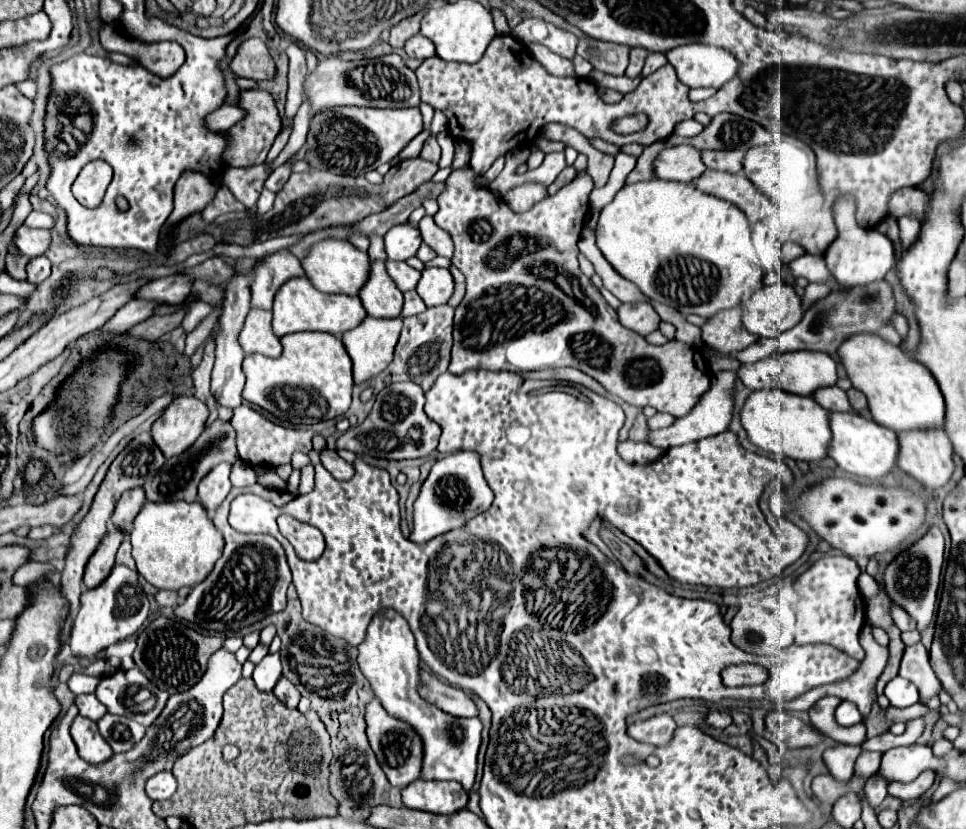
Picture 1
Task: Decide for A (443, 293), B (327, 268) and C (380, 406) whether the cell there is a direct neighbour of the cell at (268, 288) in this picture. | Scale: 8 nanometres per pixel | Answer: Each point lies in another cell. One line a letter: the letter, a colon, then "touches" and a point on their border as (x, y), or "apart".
A: apart
B: touches (302, 266)
C: apart

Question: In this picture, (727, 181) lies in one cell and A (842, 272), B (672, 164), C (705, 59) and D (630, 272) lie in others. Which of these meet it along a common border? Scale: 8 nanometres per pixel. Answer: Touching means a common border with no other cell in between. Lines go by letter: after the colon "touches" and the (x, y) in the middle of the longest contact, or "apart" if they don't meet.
A: apart
B: touches (698, 176)
C: apart
D: touches (722, 199)

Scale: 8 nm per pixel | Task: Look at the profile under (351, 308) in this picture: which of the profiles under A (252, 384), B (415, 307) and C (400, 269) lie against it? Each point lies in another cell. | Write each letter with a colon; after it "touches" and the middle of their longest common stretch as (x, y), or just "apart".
A: touches (311, 330)
B: apart
C: apart

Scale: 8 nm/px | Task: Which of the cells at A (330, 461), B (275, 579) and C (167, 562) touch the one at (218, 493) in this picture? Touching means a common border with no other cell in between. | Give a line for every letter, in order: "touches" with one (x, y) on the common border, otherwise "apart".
A: apart
B: touches (222, 501)
C: touches (204, 507)

